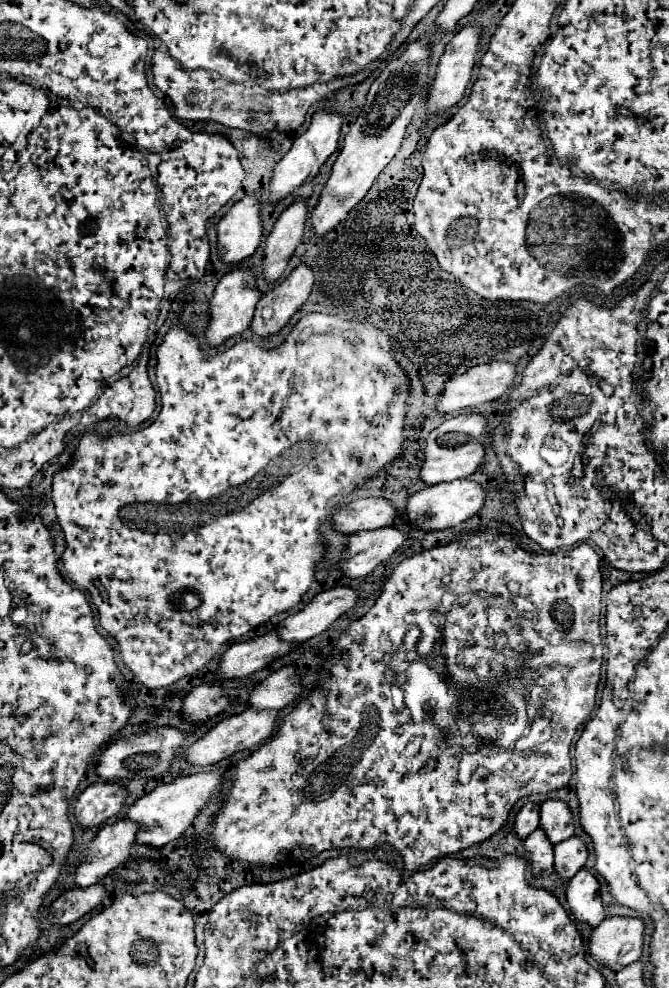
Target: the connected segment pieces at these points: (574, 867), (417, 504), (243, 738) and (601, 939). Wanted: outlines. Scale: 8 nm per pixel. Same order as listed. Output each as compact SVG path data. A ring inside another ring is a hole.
M579 837L565 839L565 843L557 843L553 861L555 873L559 873L559 877L563 879L571 879L579 869L583 869L587 857L587 847Z
M457 479L451 483L437 483L413 493L407 499L403 519L411 527L421 531L443 531L473 517L483 507L483 503L485 503L485 491L481 489L479 483L473 483L469 479Z
M245 709L239 715L233 715L233 717L227 717L227 719L219 721L211 731L207 731L201 739L197 739L193 745L189 745L187 751L185 751L185 759L191 765L213 765L213 763L219 763L221 759L231 757L233 753L251 749L251 747L259 745L261 741L265 741L273 733L275 719L277 719L277 711Z
M607 917L591 933L589 953L611 971L637 961L643 953L645 923L639 917Z

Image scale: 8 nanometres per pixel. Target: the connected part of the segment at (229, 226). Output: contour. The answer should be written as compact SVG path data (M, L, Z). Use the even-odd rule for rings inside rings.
M255 195L237 201L217 225L217 253L225 265L251 257L263 237L261 209Z

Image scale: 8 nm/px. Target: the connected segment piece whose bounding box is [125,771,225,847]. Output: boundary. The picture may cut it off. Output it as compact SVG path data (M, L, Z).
M207 771L207 773L195 773L187 777L177 777L171 783L163 783L155 787L151 793L139 797L129 809L125 819L133 821L139 827L137 843L139 845L151 845L151 847L163 847L183 835L187 827L191 827L195 815L207 805L209 797L219 795L221 785L225 777L221 777L219 771Z

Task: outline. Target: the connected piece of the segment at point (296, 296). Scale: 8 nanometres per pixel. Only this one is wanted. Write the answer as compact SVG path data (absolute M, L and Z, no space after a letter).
M307 265L297 267L285 281L279 283L279 287L259 299L251 321L251 331L261 339L277 335L305 305L313 281L313 273Z

